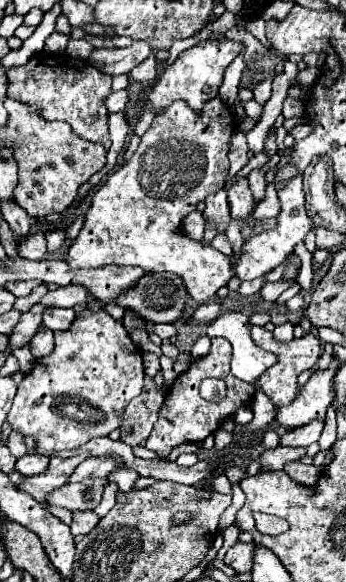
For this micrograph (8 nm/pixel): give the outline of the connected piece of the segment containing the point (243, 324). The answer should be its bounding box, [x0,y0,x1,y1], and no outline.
[206,311,276,385]

